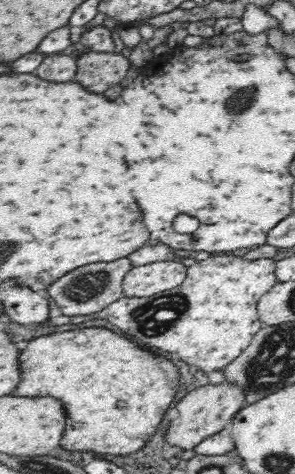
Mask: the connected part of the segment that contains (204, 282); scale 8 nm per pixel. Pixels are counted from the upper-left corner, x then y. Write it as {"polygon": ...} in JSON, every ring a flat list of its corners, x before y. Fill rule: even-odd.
{"polygon":[[241,253,216,254,189,266,184,282,176,288,164,291,157,298,122,296,111,302,104,310,96,314,92,313,92,316,64,316,61,314,48,318,45,323,48,326,62,326,79,324,94,318,105,318,108,322,118,326,125,334,136,338,138,342,148,344,162,352,178,354,188,367,194,366,198,371,208,375,215,371,224,371,227,365,230,365,244,352,244,348,250,344,250,338,262,328,264,324,258,320,257,302,277,282,273,259,260,258,260,260,248,262,241,258]]}

